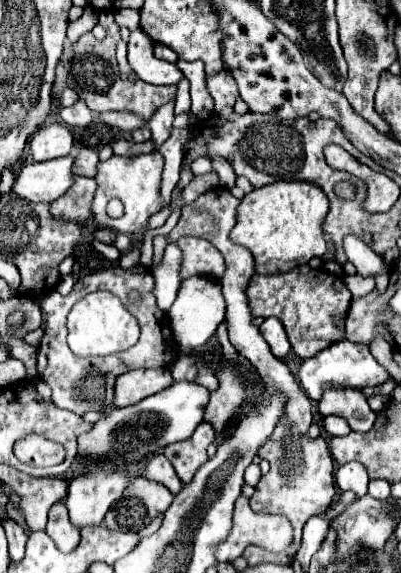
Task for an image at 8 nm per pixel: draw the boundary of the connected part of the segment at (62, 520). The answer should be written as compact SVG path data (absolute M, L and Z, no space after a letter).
M56 502L52 506L50 516L48 516L46 534L56 542L56 546L62 552L70 552L70 550L74 550L78 546L78 542L80 542L80 528L72 526L64 502Z

